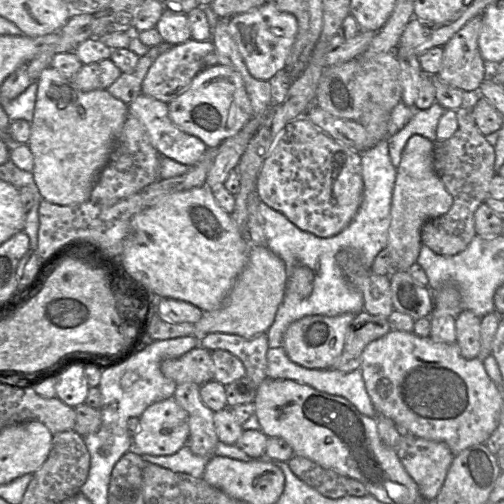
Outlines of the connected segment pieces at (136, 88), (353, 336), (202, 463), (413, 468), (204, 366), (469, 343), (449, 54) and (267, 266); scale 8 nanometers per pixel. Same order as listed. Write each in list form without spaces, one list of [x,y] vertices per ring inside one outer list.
[[[147,53],[140,56],[136,67],[131,72],[122,73],[106,90],[129,105],[142,93],[142,82],[153,62]]]
[[[364,310],[357,313],[349,325],[343,351],[329,369],[350,372],[359,368],[364,348],[391,330],[387,318]]]
[[[187,445],[172,455],[142,455],[142,457],[149,463],[167,468],[173,472],[186,473],[195,478],[203,477],[205,467],[210,458],[193,454]]]
[[[402,433],[395,451],[416,483],[421,500],[434,502],[454,457],[449,447],[410,433]]]
[[[199,342],[199,346],[179,358],[164,359],[160,364],[160,369],[164,376],[171,379],[176,385],[191,382],[202,386],[213,380],[214,363],[211,357],[211,352],[201,347]]]
[[[463,309],[456,316],[456,343],[465,359],[478,356],[480,351],[480,323],[481,318],[469,309]]]
[[[482,15],[467,22],[443,46],[443,59],[435,75],[442,82],[467,94],[478,93],[483,80],[488,77],[488,63],[481,56],[478,38]]]
[[[266,246],[250,247],[247,263],[223,304],[214,311],[203,313],[202,318],[194,324],[192,336],[201,340],[210,333],[225,333],[253,339],[266,334],[284,299],[286,281],[285,264],[277,255]]]

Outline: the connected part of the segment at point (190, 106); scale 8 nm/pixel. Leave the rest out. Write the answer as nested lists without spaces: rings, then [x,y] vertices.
[[[216,64],[199,72],[186,91],[168,103],[168,115],[172,123],[180,130],[198,137],[208,148],[217,149],[223,141],[236,135],[242,129],[253,117],[253,110],[241,75],[228,66]]]

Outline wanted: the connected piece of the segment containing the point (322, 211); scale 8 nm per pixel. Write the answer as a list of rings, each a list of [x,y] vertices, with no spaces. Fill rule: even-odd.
[[[306,115],[293,119],[280,131],[257,179],[257,194],[262,202],[283,214],[300,230],[320,238],[336,235],[353,221],[362,203],[363,190],[361,153],[314,126]]]

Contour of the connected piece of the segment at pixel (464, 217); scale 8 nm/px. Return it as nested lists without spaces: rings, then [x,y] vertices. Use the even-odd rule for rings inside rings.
[[[473,101],[456,110],[457,130],[448,139],[433,142],[433,166],[452,196],[453,203],[443,215],[428,220],[421,229],[421,243],[439,255],[463,251],[477,235],[474,215],[478,207],[490,197],[489,188],[494,170],[495,150],[478,130],[473,117]]]

